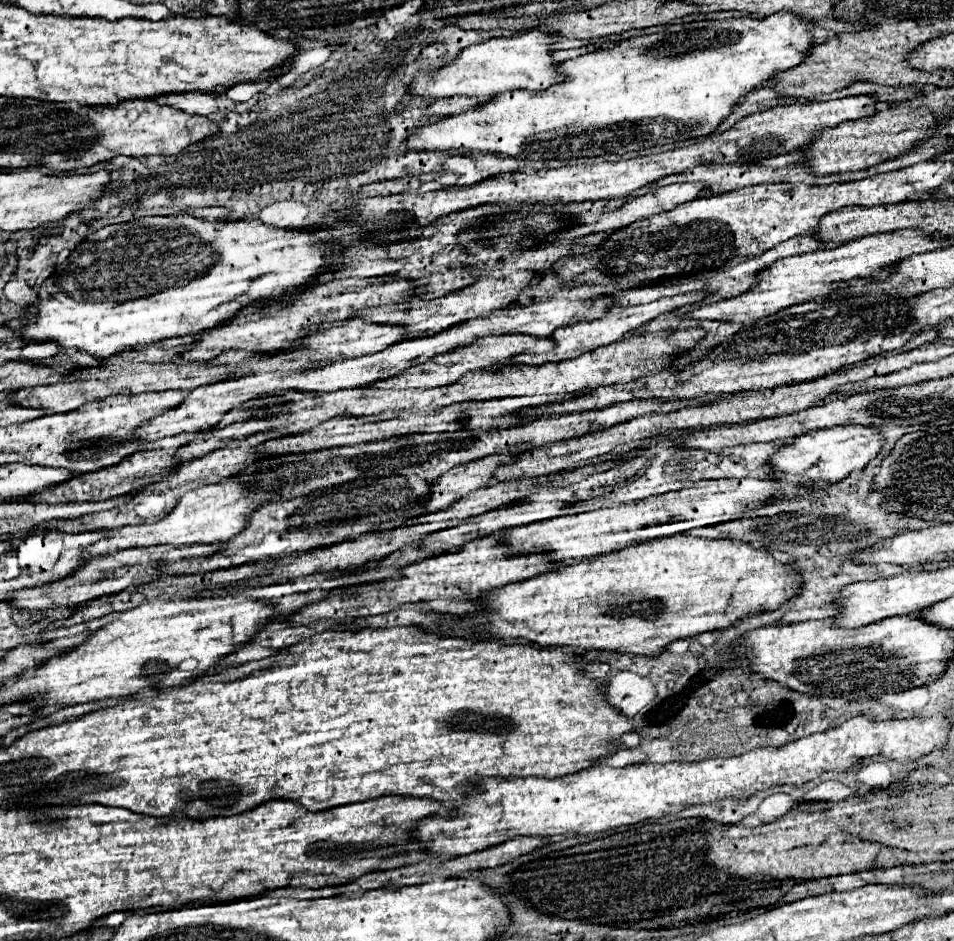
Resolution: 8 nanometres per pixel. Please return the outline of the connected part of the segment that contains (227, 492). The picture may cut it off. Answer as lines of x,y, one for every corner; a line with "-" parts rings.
224,482
202,486
194,492
186,492
174,510
154,524
130,524
122,528
106,530
106,536
90,548
86,548
86,558
106,556
110,552
132,548
132,546
152,546
152,544
170,544
170,546
190,546
190,544
212,544
212,542
226,542
234,534
238,534
246,526
246,518
256,510
258,504
270,500
272,494
266,490
248,490
238,482

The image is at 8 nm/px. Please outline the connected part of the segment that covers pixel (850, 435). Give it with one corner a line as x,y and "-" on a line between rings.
838,426
818,432
806,432
806,436
796,436
792,442
782,444
774,456
770,456
768,466
786,474
802,476
810,484
834,484
844,480
850,472
862,470
882,448
884,438
876,428
868,426

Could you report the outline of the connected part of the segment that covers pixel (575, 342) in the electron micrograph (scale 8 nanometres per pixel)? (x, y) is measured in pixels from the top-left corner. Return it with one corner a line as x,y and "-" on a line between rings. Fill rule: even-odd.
688,292
688,294
678,294
672,298
660,298
656,302
650,304
640,304
640,306
626,306
626,308
612,308
610,316
604,316
602,320
592,320
590,324
572,324
570,328
558,328
558,332
554,332
554,336
550,336
550,340
554,342
554,352
552,352
552,360
560,360
560,358
576,358
580,354
586,354
598,346
606,346
610,342
616,342
622,338
622,334
650,322
652,318
656,318
658,314
670,312
674,308
680,308
684,304
694,304
698,300
702,300
704,294
702,292

